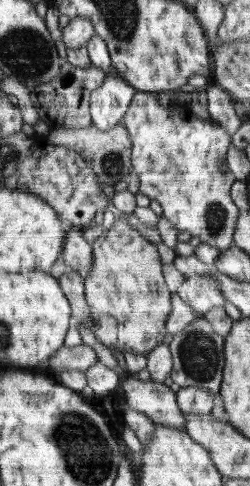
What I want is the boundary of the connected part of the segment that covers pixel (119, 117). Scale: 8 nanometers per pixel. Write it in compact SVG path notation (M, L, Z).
M106 76L103 83L90 93L92 124L107 131L122 123L136 89L116 76Z

